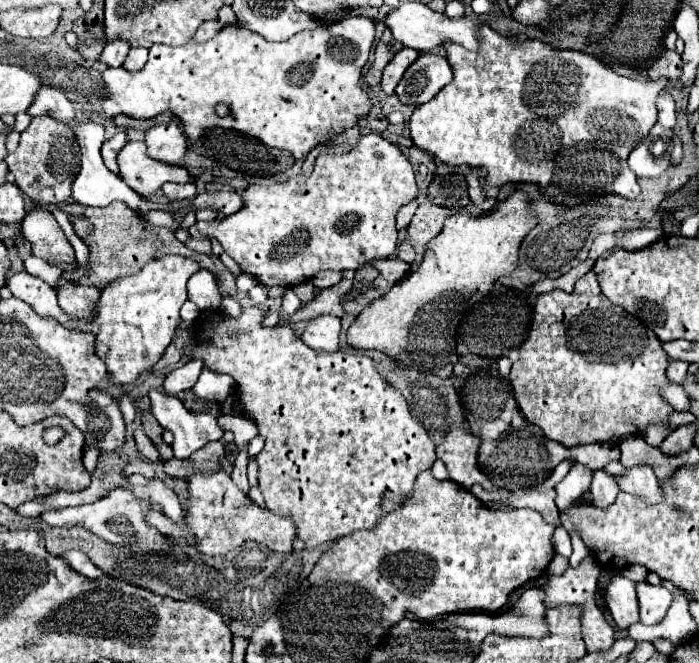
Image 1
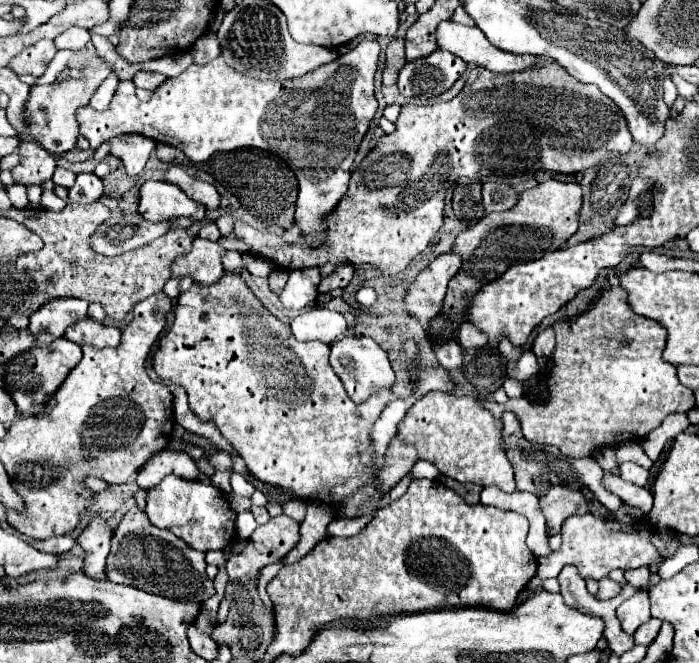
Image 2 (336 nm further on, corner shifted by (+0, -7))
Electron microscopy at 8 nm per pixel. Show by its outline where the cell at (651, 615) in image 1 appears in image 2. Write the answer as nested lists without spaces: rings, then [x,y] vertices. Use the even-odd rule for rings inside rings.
[[[651,618],[647,624],[643,624],[643,626],[637,628],[637,632],[633,634],[635,636],[635,642],[649,646],[655,640],[655,636],[659,634],[659,628],[661,628],[661,620]]]

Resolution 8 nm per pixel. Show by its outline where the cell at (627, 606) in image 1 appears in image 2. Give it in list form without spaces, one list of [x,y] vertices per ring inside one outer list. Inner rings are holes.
[[[645,590],[633,594],[629,600],[625,600],[619,608],[617,608],[617,618],[621,622],[623,632],[633,634],[641,624],[651,620],[651,612],[649,612],[649,596]]]

